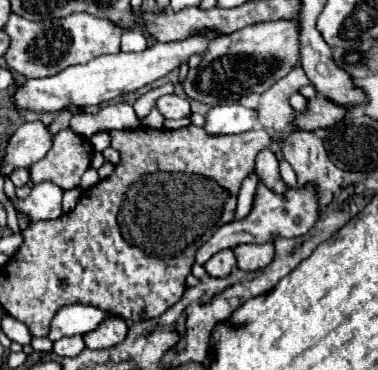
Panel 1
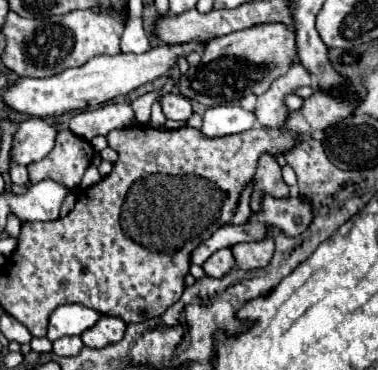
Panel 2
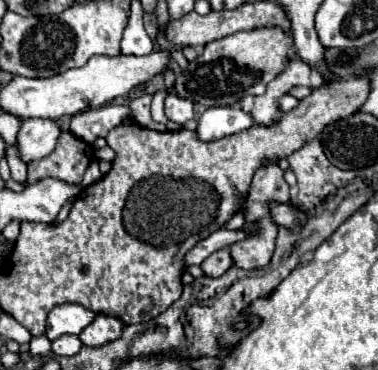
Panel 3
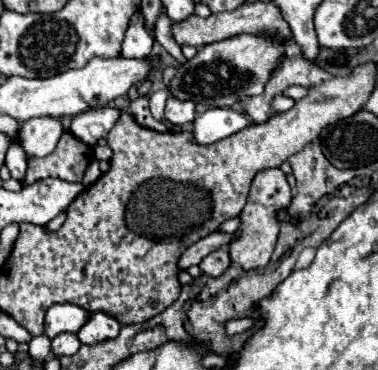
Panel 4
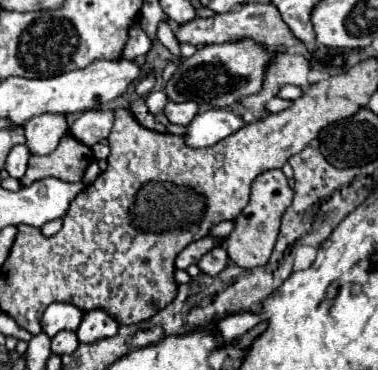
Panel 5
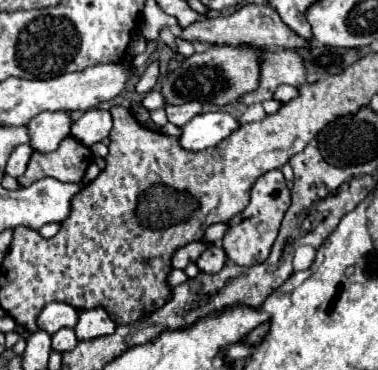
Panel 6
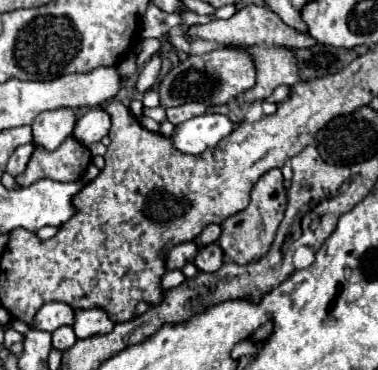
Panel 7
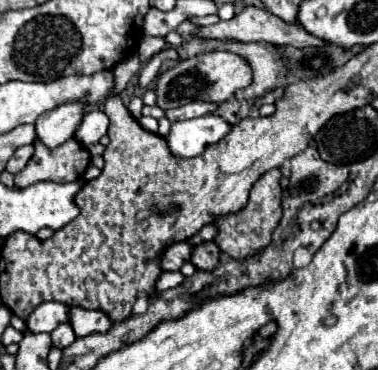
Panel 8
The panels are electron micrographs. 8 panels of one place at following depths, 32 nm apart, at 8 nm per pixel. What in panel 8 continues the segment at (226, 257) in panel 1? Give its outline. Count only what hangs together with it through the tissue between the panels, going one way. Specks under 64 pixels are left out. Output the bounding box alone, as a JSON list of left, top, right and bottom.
[192,242,222,272]

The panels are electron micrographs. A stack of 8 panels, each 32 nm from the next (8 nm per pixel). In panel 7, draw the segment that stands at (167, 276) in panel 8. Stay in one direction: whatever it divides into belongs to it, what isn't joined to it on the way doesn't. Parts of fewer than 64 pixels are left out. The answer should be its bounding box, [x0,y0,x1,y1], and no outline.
[162,270,186,290]

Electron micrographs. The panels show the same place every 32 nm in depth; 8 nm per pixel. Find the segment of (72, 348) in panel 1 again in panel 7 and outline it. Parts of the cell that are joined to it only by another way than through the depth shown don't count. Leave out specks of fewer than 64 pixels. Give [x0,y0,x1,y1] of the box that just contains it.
[52,326,76,350]

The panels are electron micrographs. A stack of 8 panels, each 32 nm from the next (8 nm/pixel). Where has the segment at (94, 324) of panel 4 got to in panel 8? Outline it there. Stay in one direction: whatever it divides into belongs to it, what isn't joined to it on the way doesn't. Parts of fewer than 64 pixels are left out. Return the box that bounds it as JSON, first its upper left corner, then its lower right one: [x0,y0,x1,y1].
[70,308,112,338]

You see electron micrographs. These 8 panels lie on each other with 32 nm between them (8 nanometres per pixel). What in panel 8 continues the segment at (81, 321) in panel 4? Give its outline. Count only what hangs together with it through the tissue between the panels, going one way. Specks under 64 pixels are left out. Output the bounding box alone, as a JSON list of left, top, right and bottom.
[26,302,70,332]

